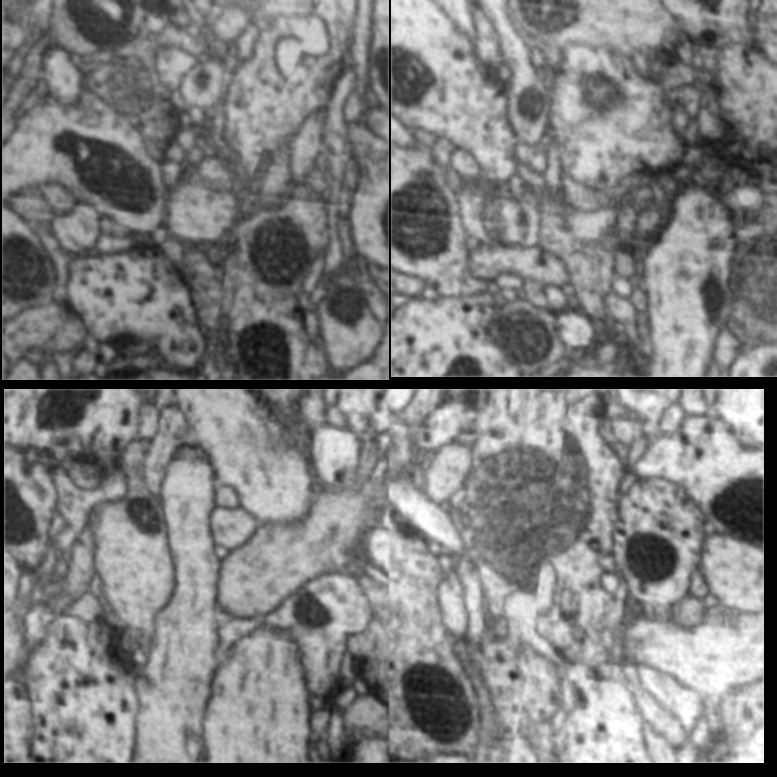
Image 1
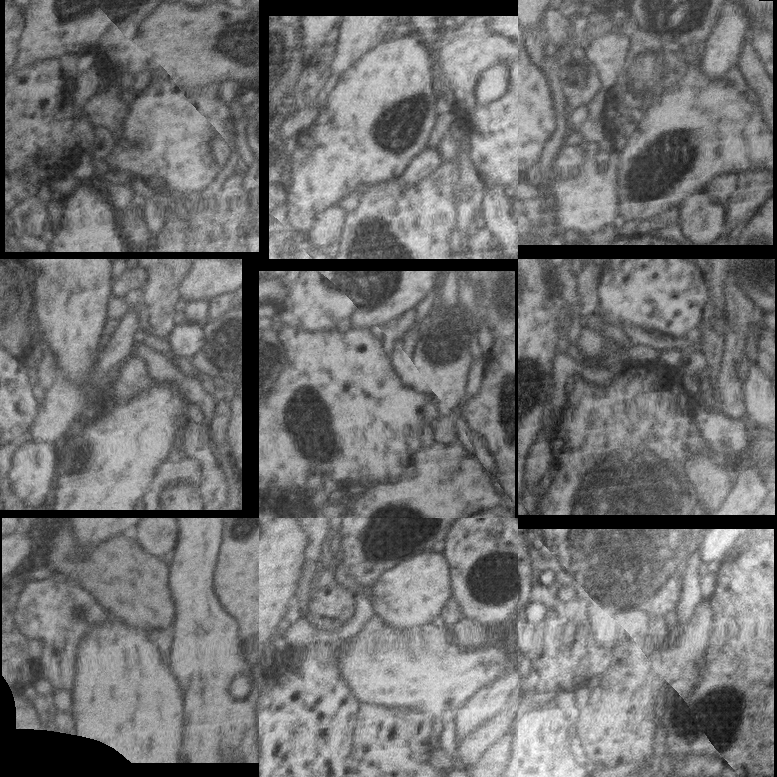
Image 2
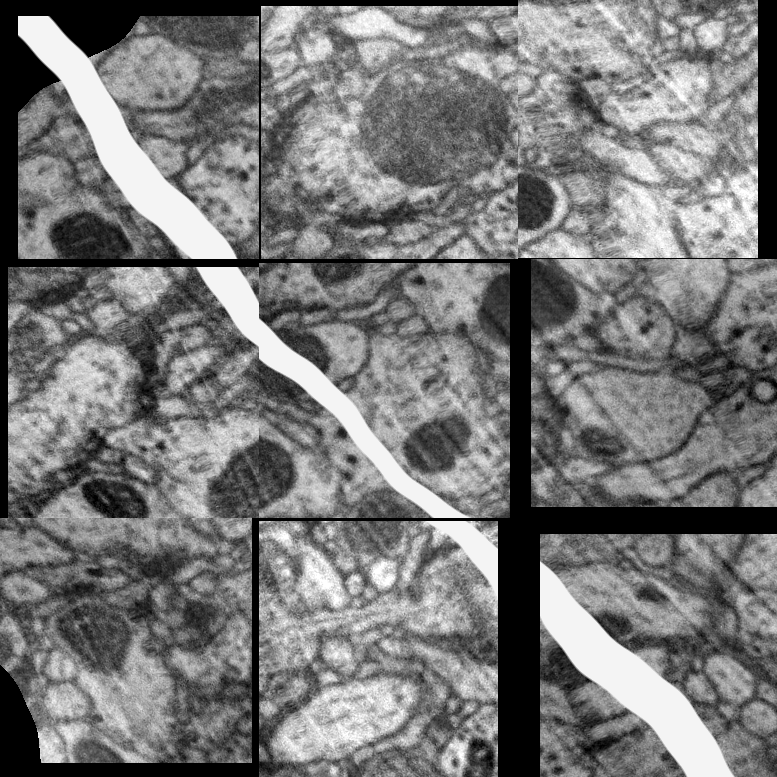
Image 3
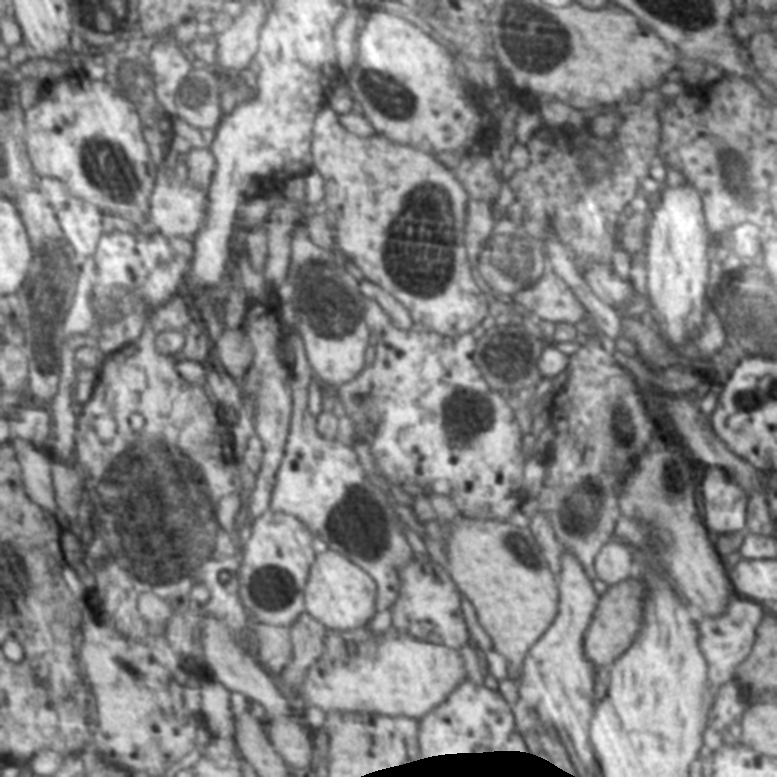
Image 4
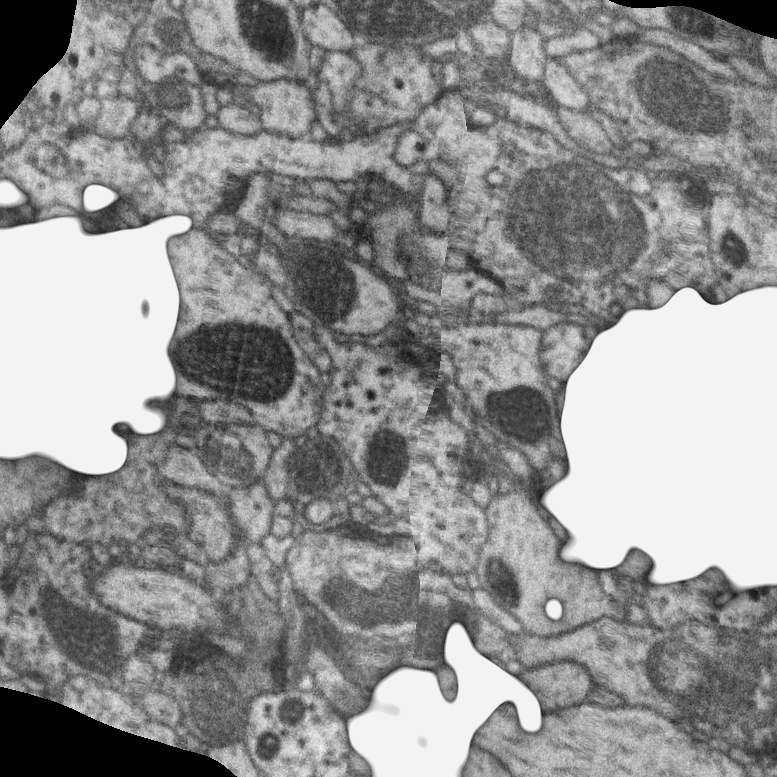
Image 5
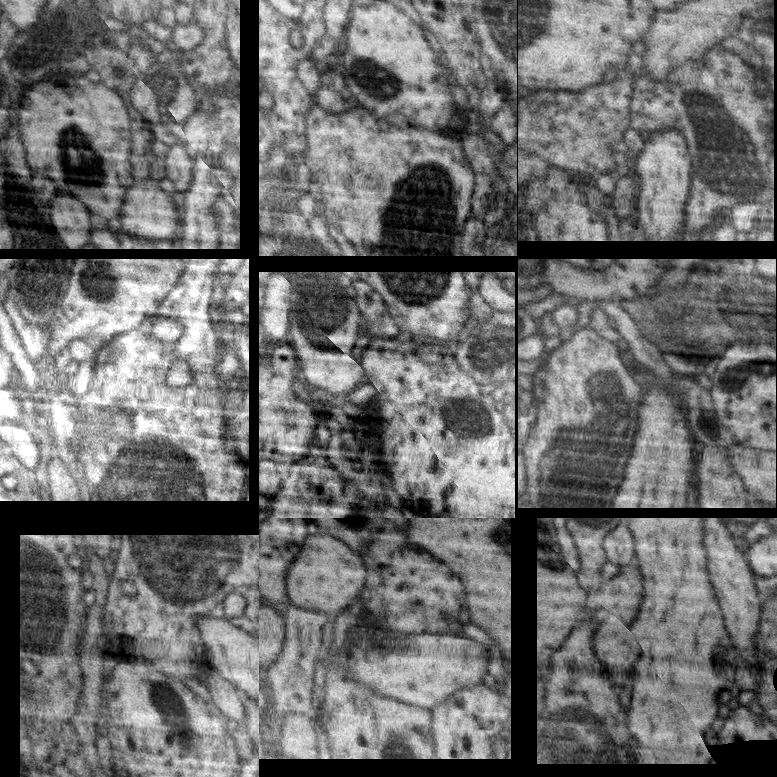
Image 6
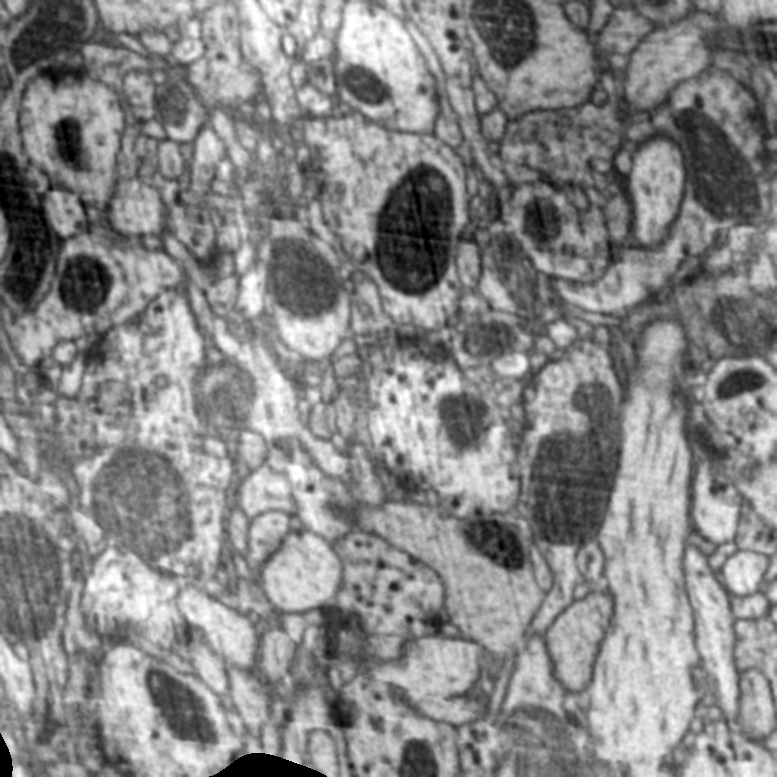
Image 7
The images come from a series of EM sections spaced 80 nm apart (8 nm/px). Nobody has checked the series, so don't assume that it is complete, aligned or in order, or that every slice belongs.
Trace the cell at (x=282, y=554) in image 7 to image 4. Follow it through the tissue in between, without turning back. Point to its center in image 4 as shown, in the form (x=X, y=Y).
(x=343, y=596)

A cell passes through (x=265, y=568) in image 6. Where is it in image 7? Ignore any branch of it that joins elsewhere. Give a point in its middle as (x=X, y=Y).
(x=266, y=532)

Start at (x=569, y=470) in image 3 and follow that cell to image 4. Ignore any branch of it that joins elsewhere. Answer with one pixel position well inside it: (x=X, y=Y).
(x=543, y=529)

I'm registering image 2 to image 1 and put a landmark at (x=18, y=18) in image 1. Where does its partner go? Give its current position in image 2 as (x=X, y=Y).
(x=759, y=7)

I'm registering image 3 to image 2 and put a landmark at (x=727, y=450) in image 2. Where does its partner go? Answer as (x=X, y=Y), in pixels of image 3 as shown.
(x=336, y=53)

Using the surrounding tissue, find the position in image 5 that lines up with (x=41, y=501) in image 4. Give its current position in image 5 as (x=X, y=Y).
(x=600, y=110)

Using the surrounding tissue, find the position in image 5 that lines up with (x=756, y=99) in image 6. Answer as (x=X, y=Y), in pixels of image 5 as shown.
(x=23, y=650)

